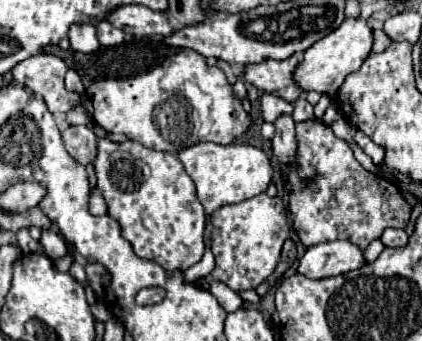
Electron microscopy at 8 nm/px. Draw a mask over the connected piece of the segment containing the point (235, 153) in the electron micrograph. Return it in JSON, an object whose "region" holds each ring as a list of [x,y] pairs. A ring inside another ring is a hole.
{"region":[[[198,142],[198,144],[182,150],[178,154],[178,158],[184,164],[188,176],[194,180],[196,190],[198,190],[198,200],[202,202],[204,212],[206,212],[206,234],[204,234],[206,250],[204,250],[204,256],[198,264],[194,264],[192,268],[188,268],[184,272],[184,280],[190,284],[196,284],[200,278],[208,276],[214,270],[214,254],[210,250],[210,232],[212,232],[210,216],[212,216],[212,212],[220,210],[226,204],[236,204],[236,202],[242,202],[242,200],[248,200],[252,196],[266,192],[272,182],[274,170],[272,170],[268,154],[252,144],[220,146],[220,144],[210,144],[210,142]]]}

